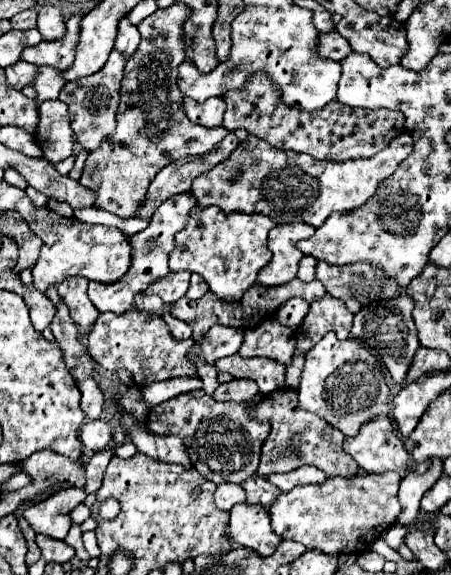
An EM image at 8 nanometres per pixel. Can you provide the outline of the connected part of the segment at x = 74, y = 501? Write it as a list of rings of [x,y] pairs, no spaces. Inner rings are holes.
[[[70,487],[54,493],[42,503],[36,503],[24,511],[24,519],[36,533],[44,533],[54,539],[64,539],[70,529],[70,511],[86,499],[84,489]]]

